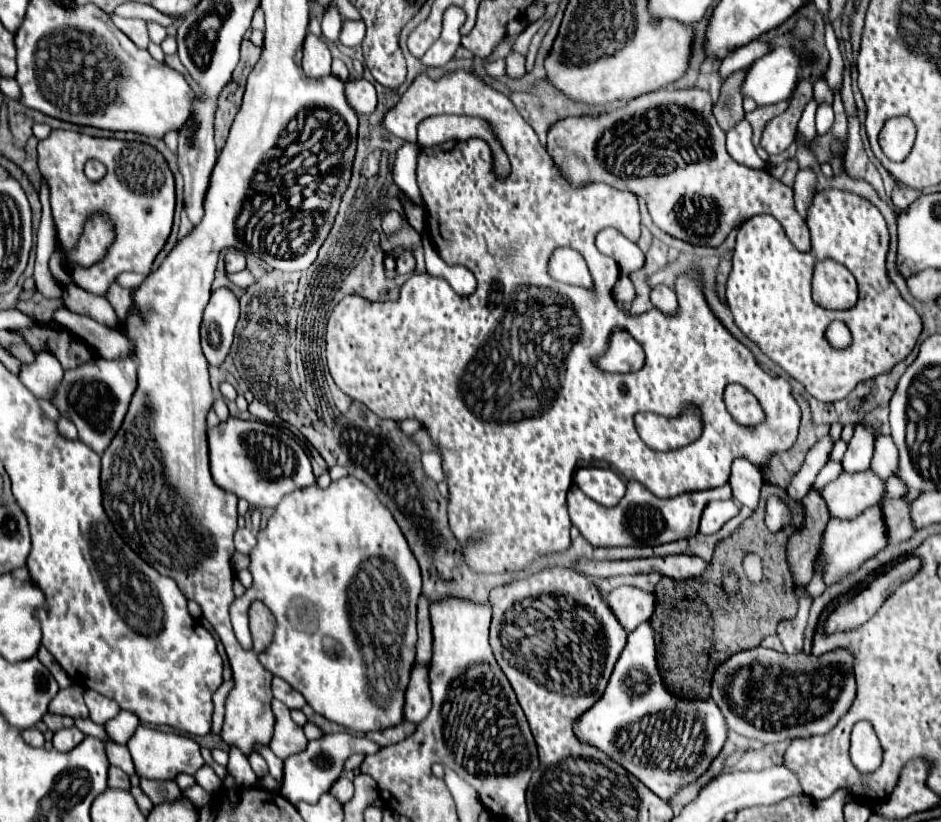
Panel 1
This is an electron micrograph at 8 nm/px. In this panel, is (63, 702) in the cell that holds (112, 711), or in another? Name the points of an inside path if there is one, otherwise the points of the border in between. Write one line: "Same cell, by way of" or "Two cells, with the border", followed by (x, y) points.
Two cells, with the border (85, 690), (83, 692), (83, 698), (86, 702), (87, 708), (89, 709), (89, 717)

